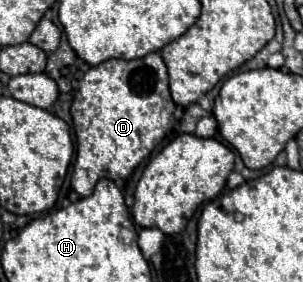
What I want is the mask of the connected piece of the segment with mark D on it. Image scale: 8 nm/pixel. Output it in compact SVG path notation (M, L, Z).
M150 52L138 60L122 60L112 58L98 66L92 66L84 78L80 80L80 86L76 90L76 96L72 100L72 120L74 120L74 132L78 142L76 162L74 162L74 174L72 174L72 188L80 196L90 196L94 190L94 184L102 178L128 178L142 160L146 160L152 150L160 144L160 140L166 136L166 130L174 124L174 110L176 104L168 90L168 72L162 56L158 52Z

